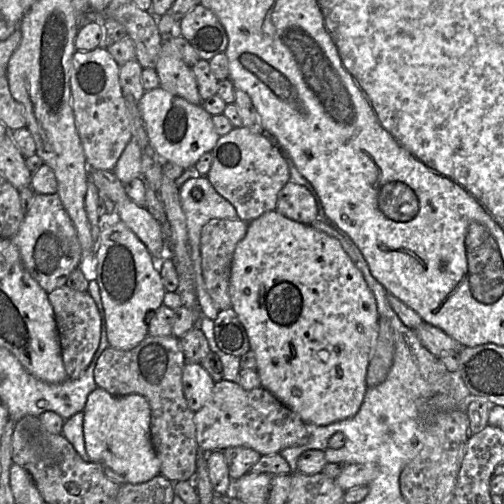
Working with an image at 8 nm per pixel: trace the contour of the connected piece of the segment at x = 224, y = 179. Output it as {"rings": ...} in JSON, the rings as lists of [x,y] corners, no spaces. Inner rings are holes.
{"rings":[[[233,128],[219,137],[211,153],[212,164],[206,177],[215,190],[235,207],[239,219],[251,222],[276,209],[278,194],[290,181],[290,171],[280,149],[262,131]]]}

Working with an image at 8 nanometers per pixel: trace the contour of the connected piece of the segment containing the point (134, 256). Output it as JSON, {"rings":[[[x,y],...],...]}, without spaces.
{"rings":[[[122,221],[102,226],[95,256],[96,281],[105,311],[109,346],[131,350],[148,335],[149,321],[163,304],[166,289],[160,272],[154,268],[153,256],[146,246]]]}

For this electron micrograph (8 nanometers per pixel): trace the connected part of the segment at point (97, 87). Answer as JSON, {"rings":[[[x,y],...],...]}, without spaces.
{"rings":[[[106,50],[75,51],[70,72],[72,110],[88,168],[113,170],[128,142],[132,125],[119,83],[119,66]]]}

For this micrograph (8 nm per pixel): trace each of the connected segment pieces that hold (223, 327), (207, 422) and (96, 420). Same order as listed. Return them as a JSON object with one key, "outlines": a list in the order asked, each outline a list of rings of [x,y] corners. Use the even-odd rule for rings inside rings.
{"outlines":[[[[232,307],[219,311],[214,320],[214,335],[219,349],[227,354],[240,357],[250,350],[246,329]]],[[[225,379],[215,382],[210,399],[195,413],[194,422],[197,443],[204,453],[243,446],[267,456],[310,440],[302,419],[267,389],[246,390],[239,383]]],[[[96,387],[88,396],[83,409],[83,434],[86,452],[92,462],[98,463],[105,475],[112,481],[122,484],[140,484],[160,474],[160,460],[151,443],[150,405],[139,394],[113,396],[106,390]]]]}

